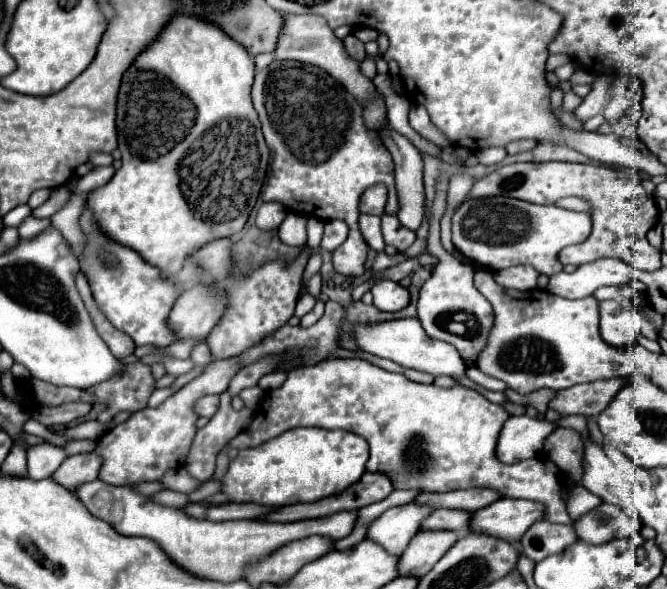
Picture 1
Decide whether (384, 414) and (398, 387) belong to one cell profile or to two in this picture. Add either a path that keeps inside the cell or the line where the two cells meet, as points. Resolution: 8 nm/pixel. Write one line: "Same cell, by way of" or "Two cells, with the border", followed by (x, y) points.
Same cell, by way of (387, 412)

